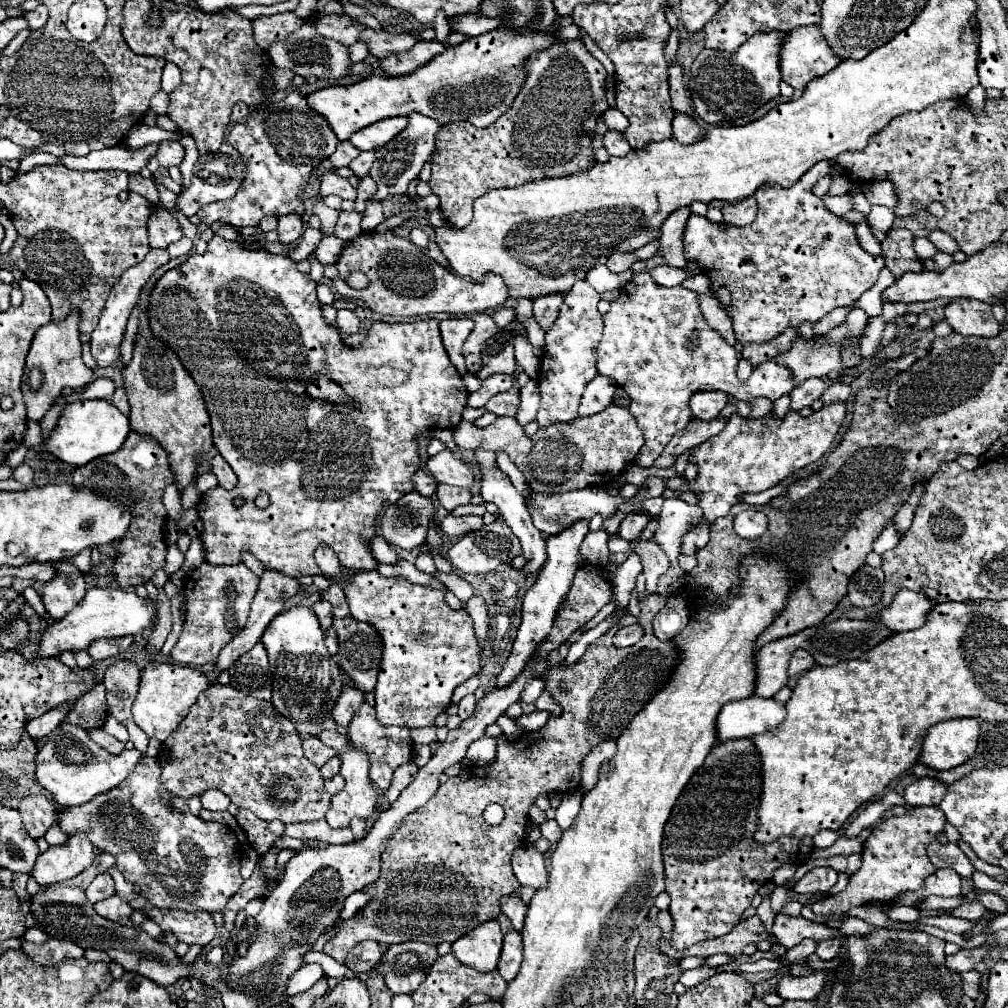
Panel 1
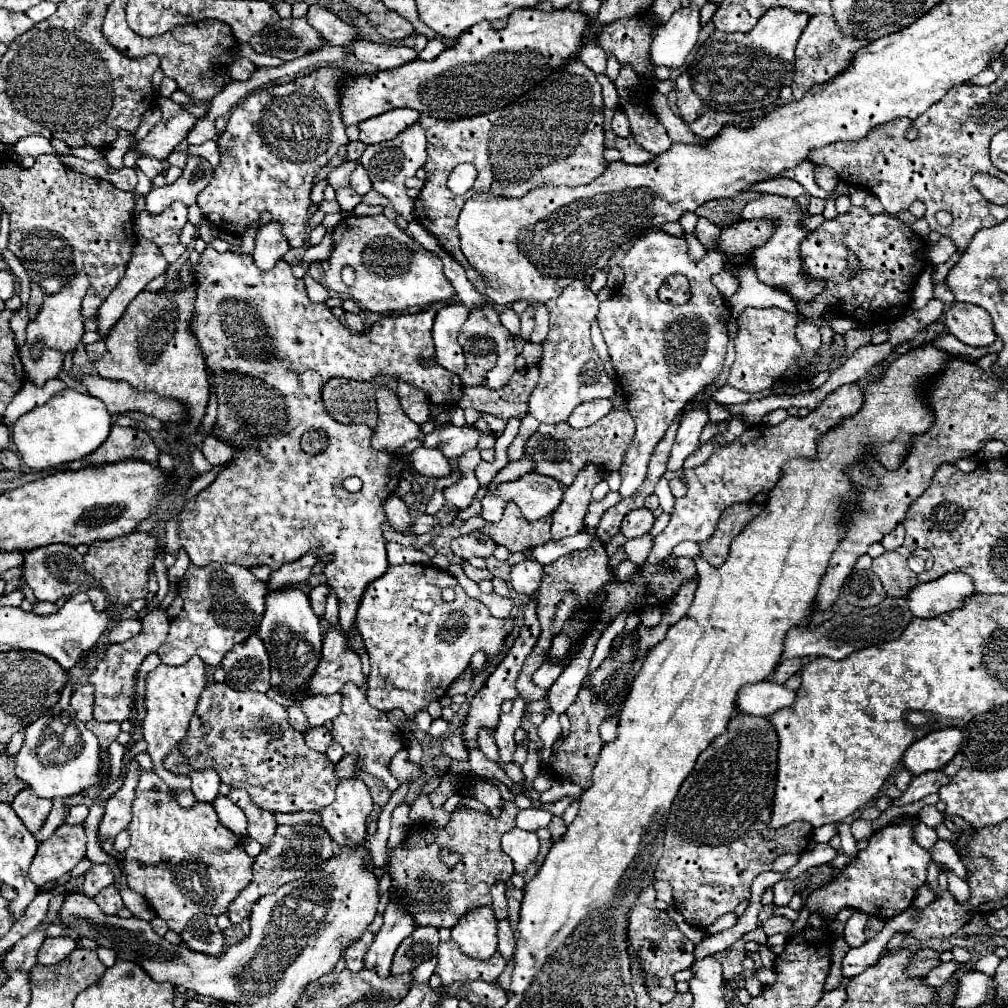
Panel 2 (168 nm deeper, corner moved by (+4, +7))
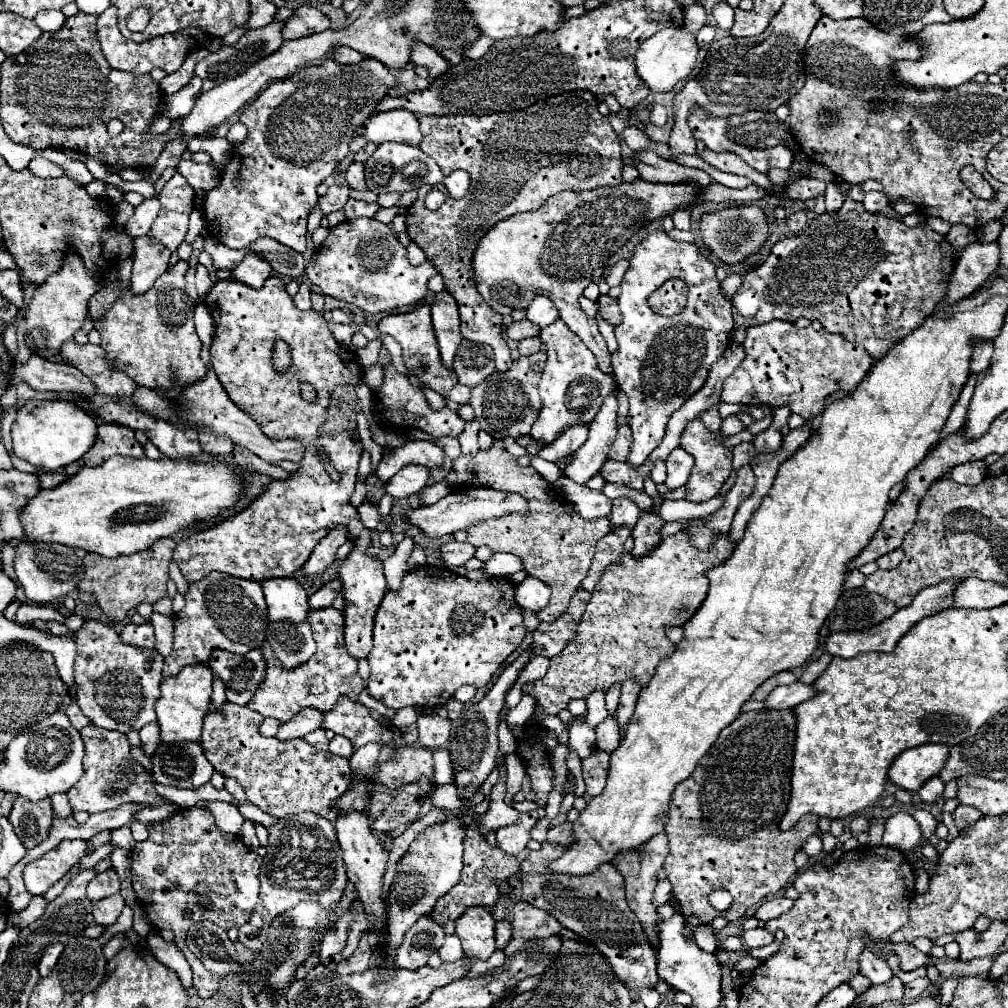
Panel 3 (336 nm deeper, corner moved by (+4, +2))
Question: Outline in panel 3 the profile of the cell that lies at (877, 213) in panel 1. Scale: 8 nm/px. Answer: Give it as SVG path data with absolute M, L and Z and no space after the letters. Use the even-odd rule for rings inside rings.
M871 191L871 193L865 193L865 199L863 199L863 207L869 211L869 213L879 213L881 209L885 209L889 205L887 197L879 191Z

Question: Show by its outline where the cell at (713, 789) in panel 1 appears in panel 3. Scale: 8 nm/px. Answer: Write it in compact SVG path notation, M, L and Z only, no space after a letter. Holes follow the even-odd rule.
M759 709L759 711L747 711L747 713L741 713L729 727L725 727L719 735L719 739L713 743L713 747L707 751L707 755L699 761L697 769L693 771L693 775L685 781L681 781L677 787L675 787L675 793L673 793L673 801L671 801L671 811L669 811L669 819L667 819L667 825L665 825L665 831L667 831L667 837L669 837L669 857L665 859L665 873L667 873L667 879L671 881L673 885L673 897L675 901L679 903L681 907L681 913L683 917L691 919L691 917L697 917L701 923L711 923L713 919L717 917L725 917L729 921L737 921L741 919L749 907L757 905L763 897L767 895L775 895L779 889L787 887L791 877L797 873L797 867L793 863L793 857L797 851L801 851L801 847L805 845L807 837L817 833L819 831L818 821L819 818L813 814L804 815L795 825L795 827L789 829L789 831L779 831L779 819L785 815L785 807L787 807L787 799L789 799L789 793L791 793L791 747L793 747L793 741L795 741L795 719L791 715L791 711L771 711L771 709ZM719 889L725 889L731 893L733 897L733 905L727 909L727 911L719 911L715 909L711 903L709 903L709 893L713 891L719 891Z

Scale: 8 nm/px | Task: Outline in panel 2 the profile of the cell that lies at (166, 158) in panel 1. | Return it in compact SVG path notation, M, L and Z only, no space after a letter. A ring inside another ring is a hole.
M183 140L175 150L173 150L173 154L167 158L169 160L169 164L173 164L173 166L179 166L179 168L185 168L185 164L187 164L187 158L189 158L189 152L187 152L187 142Z

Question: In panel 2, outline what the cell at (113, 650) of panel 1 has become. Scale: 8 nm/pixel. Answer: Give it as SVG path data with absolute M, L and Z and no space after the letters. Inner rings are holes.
M135 618L123 620L113 628L113 632L109 632L109 640L111 642L125 642L125 640L137 636L139 632L141 632L141 620L135 620Z

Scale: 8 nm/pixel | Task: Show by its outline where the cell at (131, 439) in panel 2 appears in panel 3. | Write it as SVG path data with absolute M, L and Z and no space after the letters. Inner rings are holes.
M99 425L97 431L97 443L91 451L87 451L87 455L83 455L83 459L71 463L65 467L65 473L71 477L75 475L81 467L85 465L101 465L103 461L107 461L113 455L125 455L125 457L143 457L145 449L143 445L135 439L133 429L123 427L123 425Z

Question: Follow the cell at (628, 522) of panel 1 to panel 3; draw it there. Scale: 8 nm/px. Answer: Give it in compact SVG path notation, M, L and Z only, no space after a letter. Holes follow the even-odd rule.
M641 513L637 525L631 529L631 537L635 541L633 545L633 555L643 555L643 551L651 551L651 547L655 547L655 543L661 541L661 527L663 527L663 519L655 513Z

